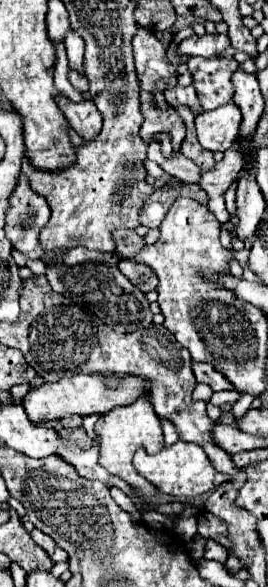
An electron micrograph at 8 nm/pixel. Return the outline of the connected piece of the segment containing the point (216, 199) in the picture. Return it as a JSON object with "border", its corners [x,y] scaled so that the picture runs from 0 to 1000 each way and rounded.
{"border":[[[873,244],[851,257],[836,257],[836,271],[806,278],[806,284],[776,295],[754,291],[754,308],[739,312],[776,329],[776,356],[806,366],[821,380],[851,380],[858,366],[836,349],[836,329],[888,305],[888,295],[910,284],[910,264],[896,244]]]}

